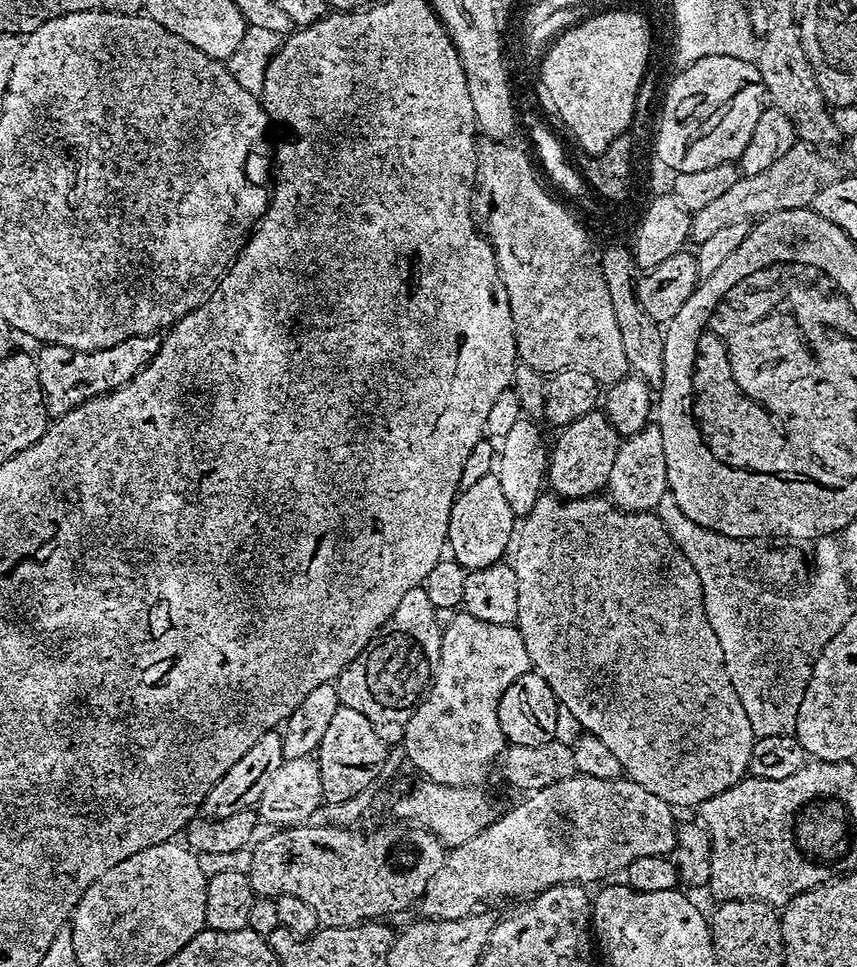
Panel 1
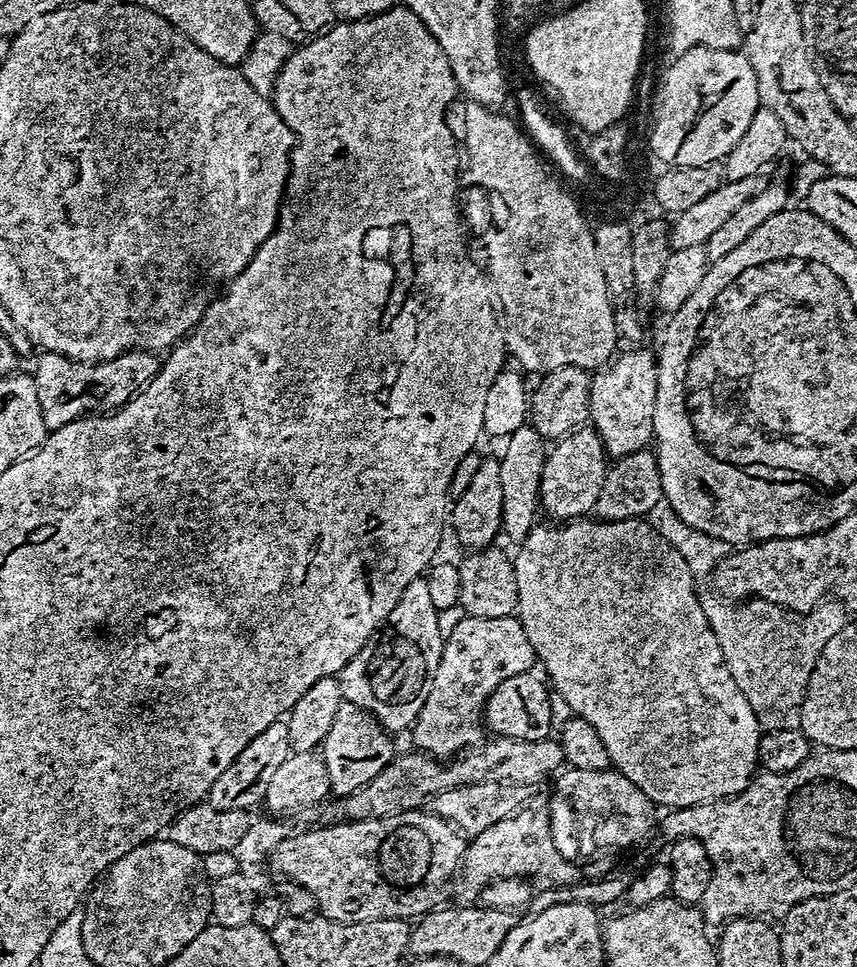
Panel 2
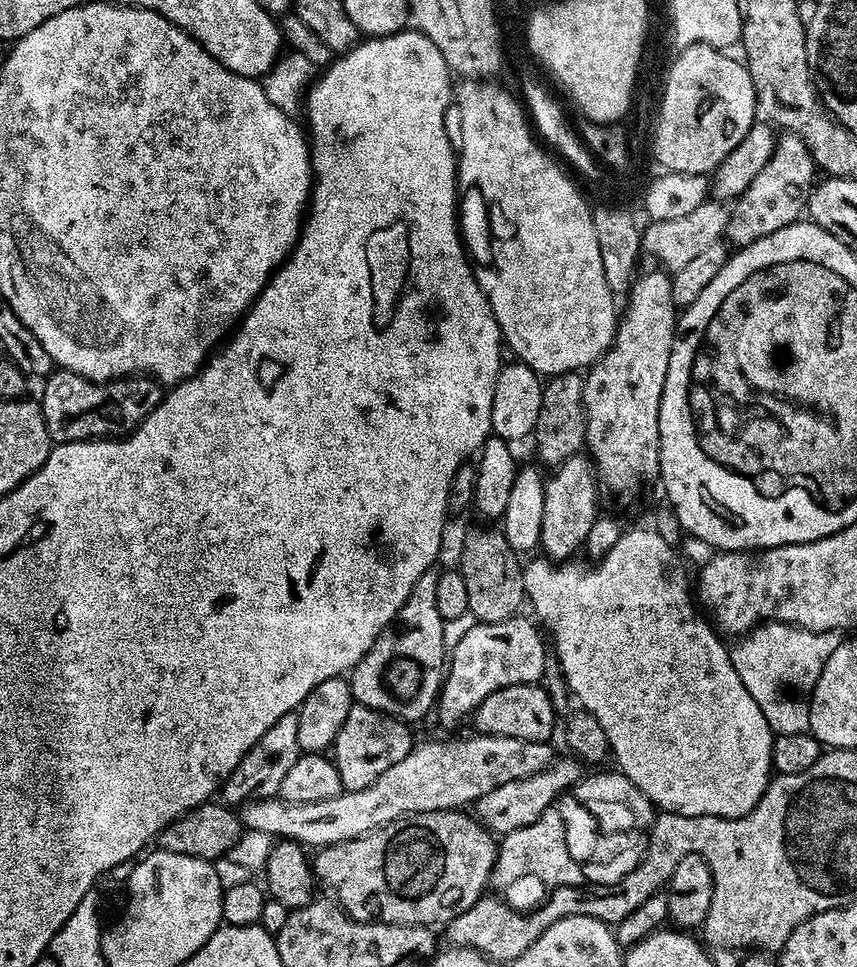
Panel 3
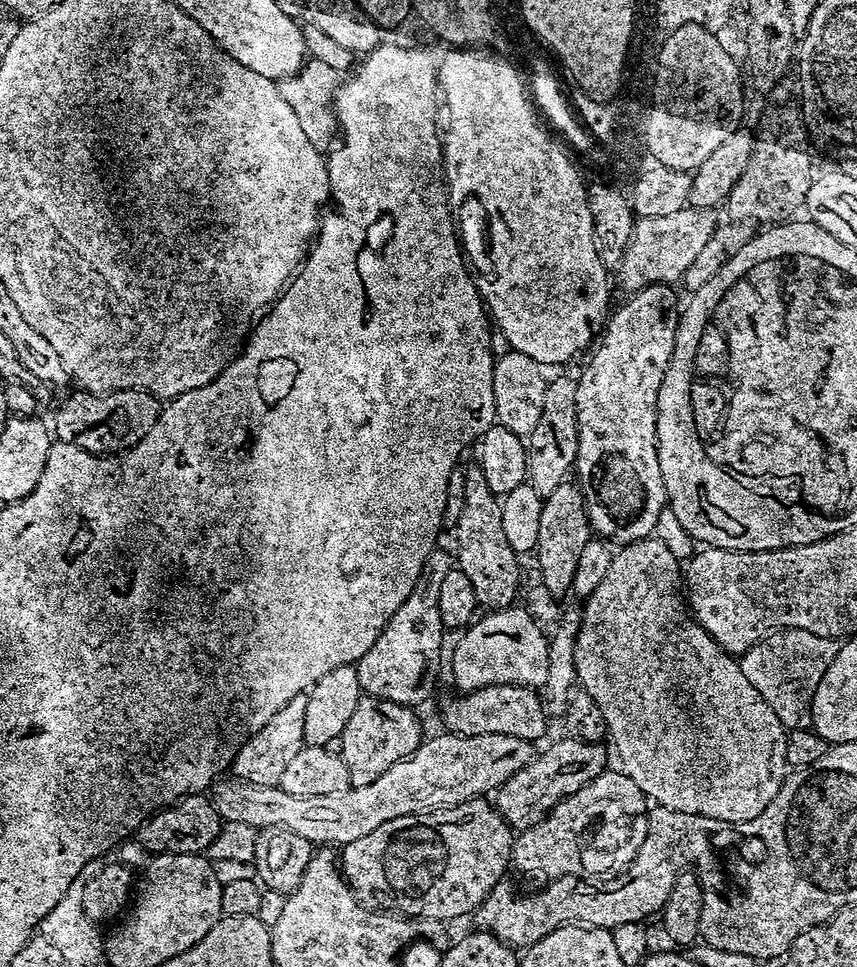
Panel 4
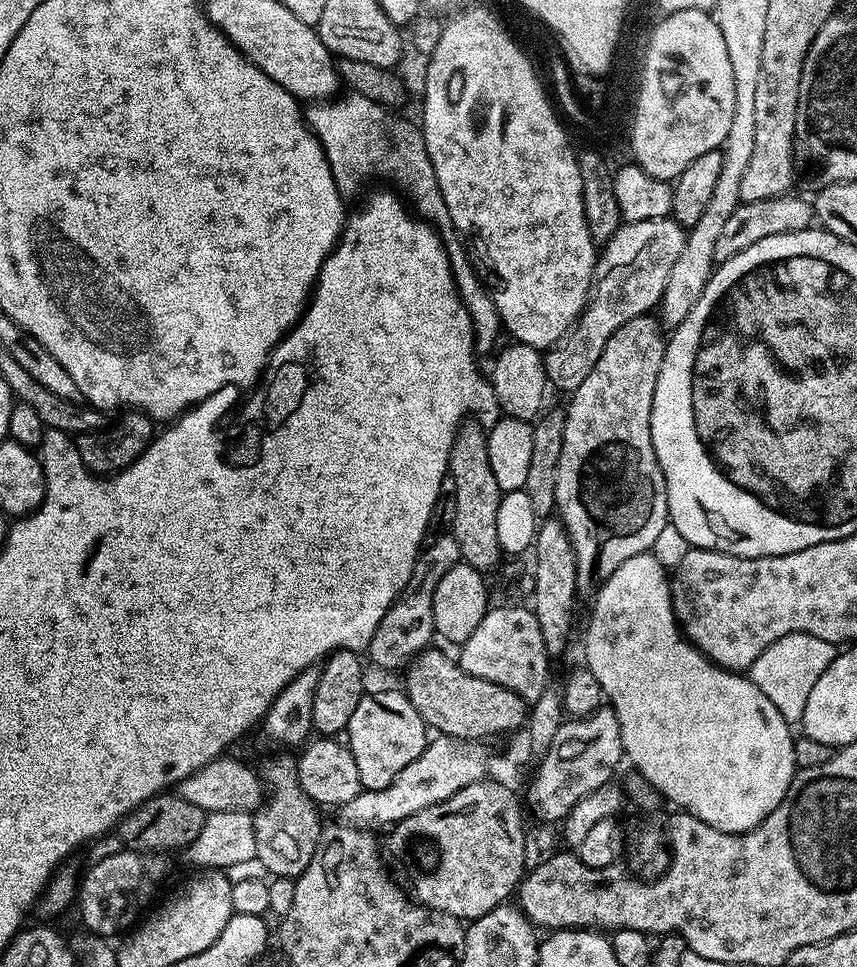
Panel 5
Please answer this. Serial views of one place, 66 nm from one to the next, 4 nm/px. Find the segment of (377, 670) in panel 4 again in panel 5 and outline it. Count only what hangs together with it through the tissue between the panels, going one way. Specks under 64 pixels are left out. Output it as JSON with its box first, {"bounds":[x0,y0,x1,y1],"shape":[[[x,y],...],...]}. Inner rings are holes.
{"bounds":[366,534,461,668],"shape":[[[450,534],[440,536],[429,543],[421,551],[416,560],[414,574],[410,574],[410,582],[402,590],[402,594],[390,606],[390,610],[382,618],[378,630],[374,630],[374,638],[369,642],[366,656],[380,668],[400,668],[412,663],[421,652],[433,643],[436,627],[434,626],[434,590],[438,590],[438,582],[455,564],[461,563],[458,542]]]}

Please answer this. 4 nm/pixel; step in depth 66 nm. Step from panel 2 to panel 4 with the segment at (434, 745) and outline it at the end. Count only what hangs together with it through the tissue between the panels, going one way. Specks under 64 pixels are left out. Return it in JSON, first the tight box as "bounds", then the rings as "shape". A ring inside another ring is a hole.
{"bounds":[452,606,549,693],"shape":[[[513,606],[489,611],[463,629],[460,641],[452,652],[452,680],[461,693],[473,692],[491,684],[523,684],[540,690],[546,682],[549,637],[536,625],[536,620],[524,608]]]}

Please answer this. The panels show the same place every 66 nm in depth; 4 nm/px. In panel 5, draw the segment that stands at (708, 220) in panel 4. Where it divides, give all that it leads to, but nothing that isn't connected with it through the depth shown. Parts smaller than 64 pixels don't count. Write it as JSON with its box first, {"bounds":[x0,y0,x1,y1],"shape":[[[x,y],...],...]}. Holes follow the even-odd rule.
{"bounds":[543,215,686,394],"shape":[[[671,215],[650,218],[646,222],[621,223],[620,229],[599,249],[596,258],[598,279],[584,313],[576,319],[572,331],[559,344],[547,349],[543,357],[547,383],[553,389],[561,388],[564,394],[570,394],[582,386],[586,374],[594,370],[594,362],[598,362],[610,334],[614,334],[618,326],[630,322],[630,318],[651,313],[659,305],[666,278],[670,278],[678,254],[682,254],[685,239],[686,229]]]}

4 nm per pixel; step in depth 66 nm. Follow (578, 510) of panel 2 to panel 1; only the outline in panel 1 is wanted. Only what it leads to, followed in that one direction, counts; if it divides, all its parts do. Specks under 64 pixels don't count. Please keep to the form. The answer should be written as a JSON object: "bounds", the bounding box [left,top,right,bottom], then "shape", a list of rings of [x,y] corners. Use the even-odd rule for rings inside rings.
{"bounds":[546,410,622,502],"shape":[[[600,410],[592,411],[565,427],[559,434],[561,436],[556,440],[556,449],[554,446],[550,452],[546,479],[550,488],[552,484],[551,491],[569,502],[595,497],[599,488],[607,489],[610,472],[622,443],[620,433],[607,415]]]}

